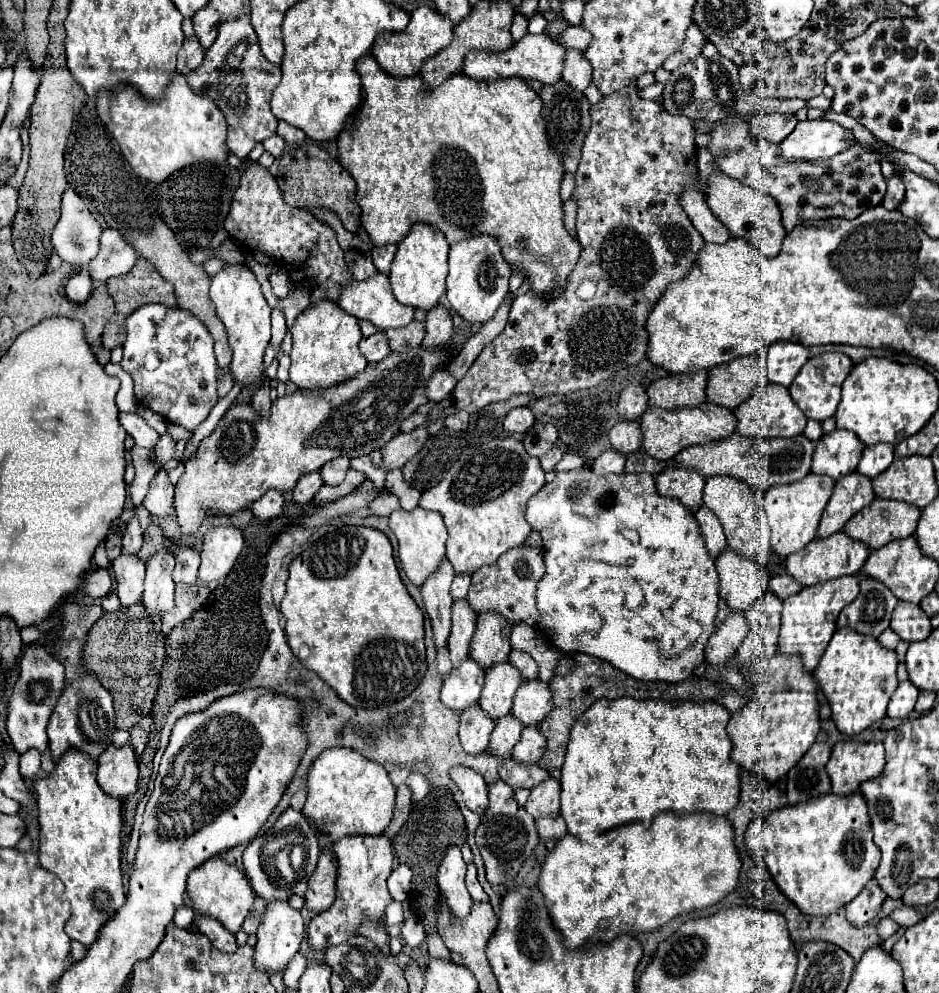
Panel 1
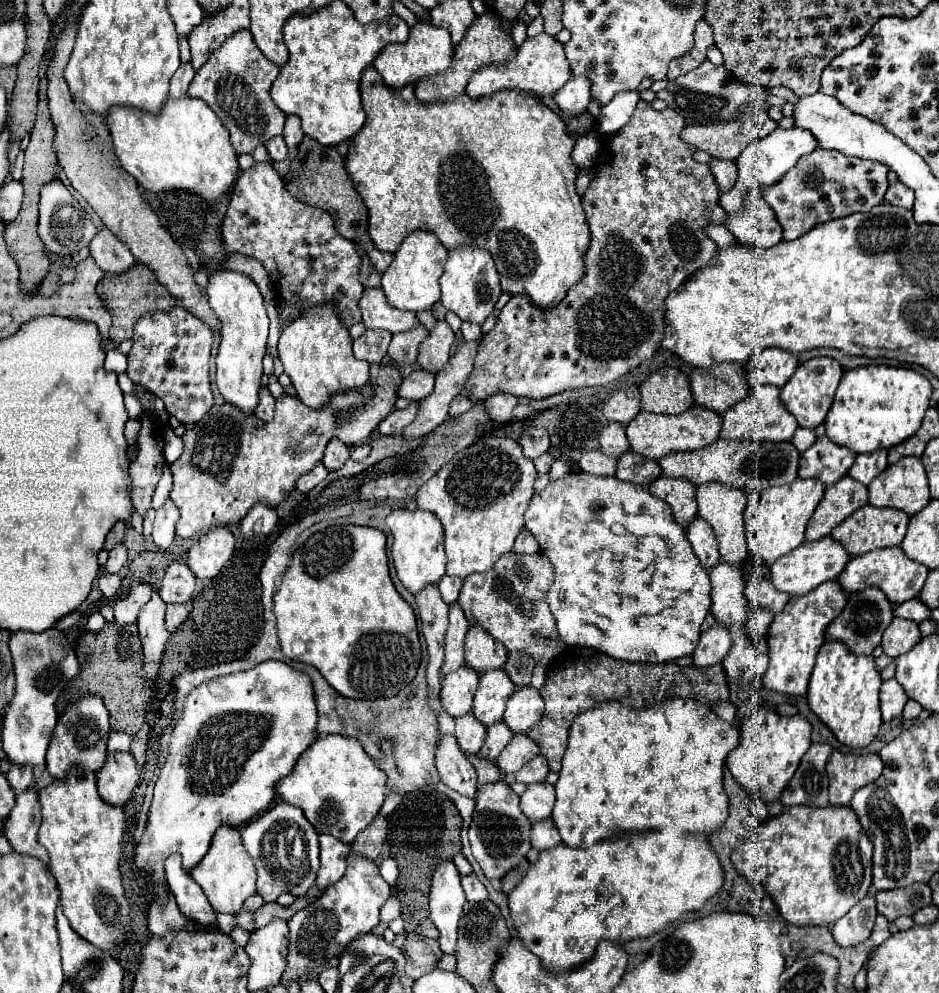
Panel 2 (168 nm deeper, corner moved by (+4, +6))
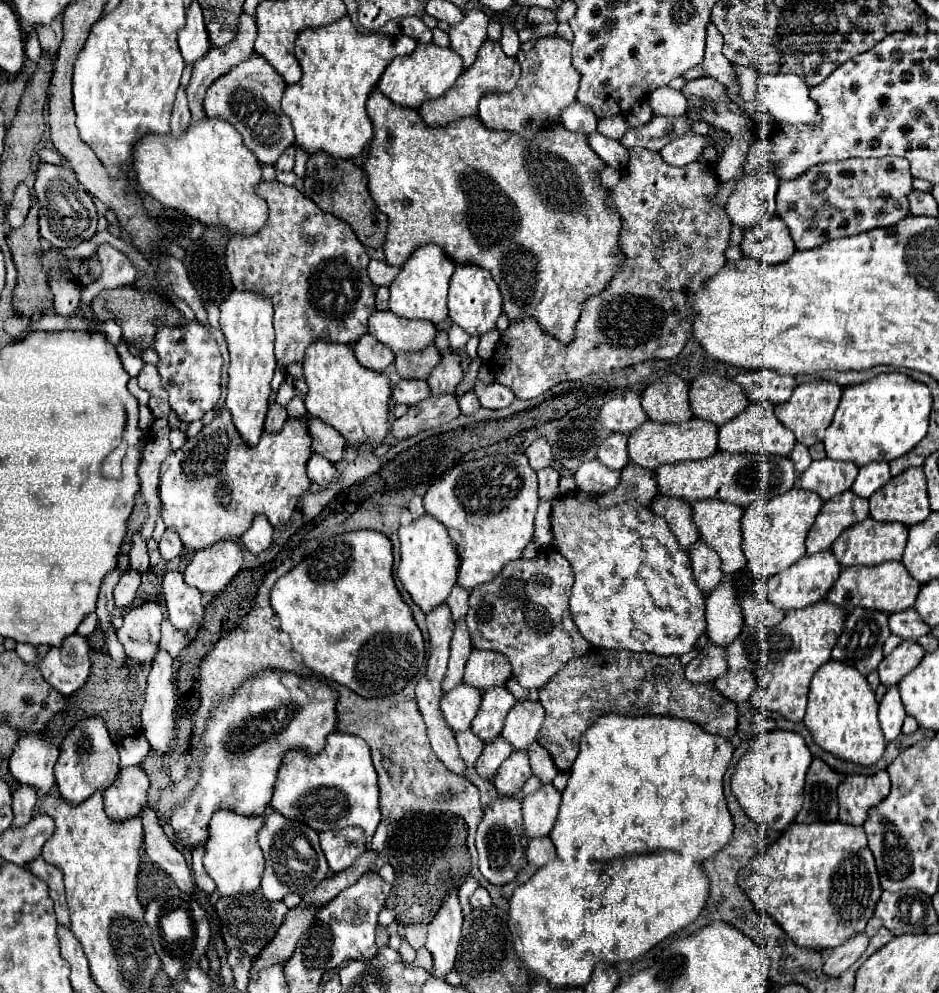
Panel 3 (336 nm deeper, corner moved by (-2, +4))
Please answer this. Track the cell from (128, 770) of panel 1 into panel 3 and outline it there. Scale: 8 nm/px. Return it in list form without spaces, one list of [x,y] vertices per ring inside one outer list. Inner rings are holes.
[[[140,766],[122,768],[114,784],[104,790],[104,808],[110,820],[124,822],[140,814],[146,804],[150,780]]]

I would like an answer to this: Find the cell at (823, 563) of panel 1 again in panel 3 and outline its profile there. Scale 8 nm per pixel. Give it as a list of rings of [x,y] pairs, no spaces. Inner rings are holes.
[[[826,550],[826,552],[812,554],[812,556],[804,556],[800,562],[792,564],[792,568],[780,572],[780,576],[768,578],[766,588],[761,586],[761,580],[756,580],[748,596],[756,596],[760,602],[770,602],[784,612],[800,610],[800,608],[806,608],[806,606],[812,606],[812,604],[824,600],[824,596],[828,594],[828,590],[836,582],[838,574],[840,574],[840,564],[832,556],[832,552]]]

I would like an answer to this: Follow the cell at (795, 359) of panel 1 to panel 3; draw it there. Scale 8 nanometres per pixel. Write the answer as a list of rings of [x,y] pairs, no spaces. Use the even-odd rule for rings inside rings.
[[[740,370],[734,380],[744,388],[750,400],[768,402],[772,406],[788,402],[796,388],[796,380],[792,376],[780,376],[768,370]]]

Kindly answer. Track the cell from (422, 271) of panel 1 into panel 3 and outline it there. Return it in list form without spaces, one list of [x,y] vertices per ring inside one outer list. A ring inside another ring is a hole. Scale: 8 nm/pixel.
[[[424,244],[420,246],[408,262],[400,268],[400,274],[390,284],[390,310],[400,318],[418,318],[418,320],[430,320],[432,324],[440,324],[448,316],[446,308],[446,296],[448,296],[448,284],[450,276],[454,274],[454,262],[444,256],[444,250],[436,244]]]

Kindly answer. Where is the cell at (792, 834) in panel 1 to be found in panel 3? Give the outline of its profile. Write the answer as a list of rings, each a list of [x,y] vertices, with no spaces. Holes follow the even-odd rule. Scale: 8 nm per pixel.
[[[840,822],[790,824],[774,844],[770,844],[762,854],[756,854],[738,872],[738,886],[752,900],[756,910],[774,920],[794,940],[796,946],[816,952],[834,950],[848,938],[862,934],[882,894],[864,828]]]

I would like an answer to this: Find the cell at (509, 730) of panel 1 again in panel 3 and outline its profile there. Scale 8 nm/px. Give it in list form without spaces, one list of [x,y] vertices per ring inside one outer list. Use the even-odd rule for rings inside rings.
[[[500,736],[492,742],[484,746],[484,752],[480,754],[480,758],[476,760],[476,772],[480,778],[492,778],[496,774],[496,770],[500,768],[500,764],[512,754],[512,746],[504,744],[504,740],[500,740]]]

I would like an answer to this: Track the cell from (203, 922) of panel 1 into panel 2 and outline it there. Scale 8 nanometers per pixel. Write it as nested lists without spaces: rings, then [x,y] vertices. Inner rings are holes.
[[[170,856],[166,860],[166,880],[178,902],[178,908],[184,916],[200,922],[204,928],[214,928],[216,914],[202,892],[202,888],[190,878],[186,870],[182,870],[182,862],[178,856]]]

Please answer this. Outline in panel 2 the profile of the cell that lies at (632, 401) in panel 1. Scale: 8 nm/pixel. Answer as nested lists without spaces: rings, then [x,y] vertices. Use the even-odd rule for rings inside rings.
[[[636,386],[618,390],[604,404],[604,416],[610,422],[628,424],[638,412],[640,412],[640,392]]]

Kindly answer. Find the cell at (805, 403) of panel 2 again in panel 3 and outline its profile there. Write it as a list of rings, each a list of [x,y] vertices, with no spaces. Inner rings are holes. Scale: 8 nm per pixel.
[[[824,380],[806,382],[806,384],[796,386],[788,404],[778,404],[774,408],[774,414],[788,430],[794,432],[796,442],[810,448],[816,442],[824,440],[824,432],[826,432],[828,424],[832,422],[832,416],[834,416],[834,410],[838,406],[838,402],[840,402],[840,396],[842,396],[842,388],[834,382],[824,382]]]

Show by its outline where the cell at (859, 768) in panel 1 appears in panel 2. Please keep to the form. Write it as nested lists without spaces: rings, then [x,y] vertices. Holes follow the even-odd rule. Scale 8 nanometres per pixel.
[[[834,750],[826,772],[830,778],[830,804],[850,806],[854,790],[874,782],[884,770],[880,754],[852,754]]]

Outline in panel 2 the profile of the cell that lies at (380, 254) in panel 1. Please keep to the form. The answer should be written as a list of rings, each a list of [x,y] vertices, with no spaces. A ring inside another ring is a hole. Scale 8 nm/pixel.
[[[376,248],[372,252],[368,252],[368,258],[370,258],[370,262],[374,264],[374,268],[378,272],[384,272],[390,266],[390,262],[394,260],[390,252],[382,252],[382,250],[376,250]]]

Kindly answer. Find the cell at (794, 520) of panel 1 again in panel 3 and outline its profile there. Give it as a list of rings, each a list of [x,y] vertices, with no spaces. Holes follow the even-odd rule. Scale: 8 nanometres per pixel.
[[[792,488],[782,496],[768,500],[766,504],[752,502],[742,516],[742,548],[746,556],[746,568],[755,579],[768,580],[784,568],[798,562],[806,550],[804,540],[812,528],[822,500],[814,492]]]

